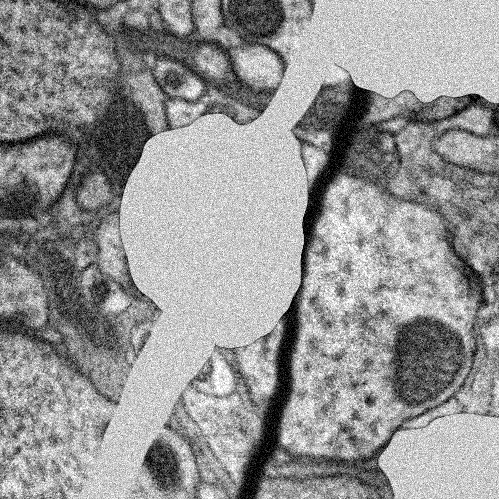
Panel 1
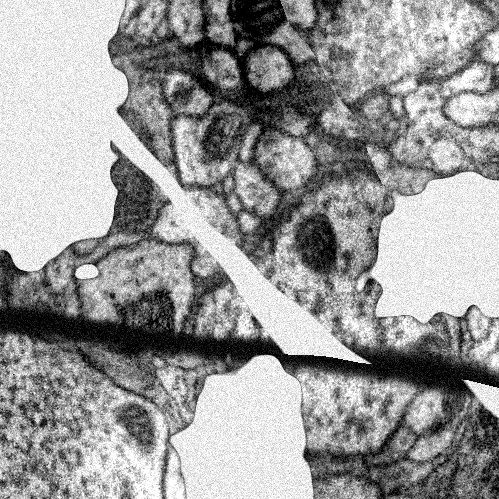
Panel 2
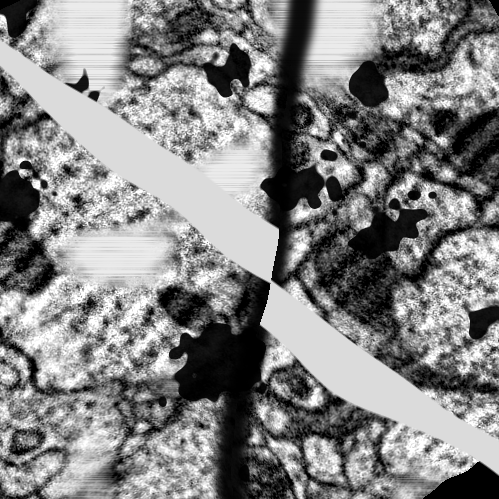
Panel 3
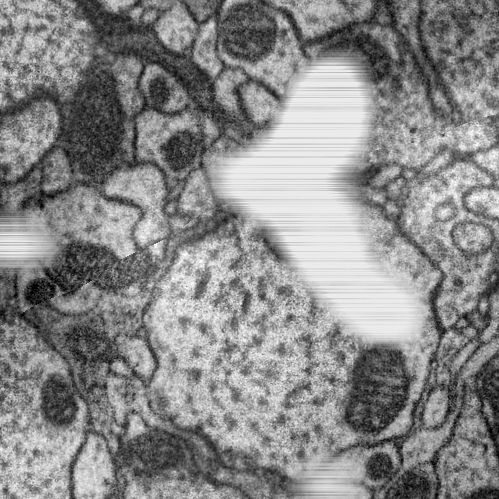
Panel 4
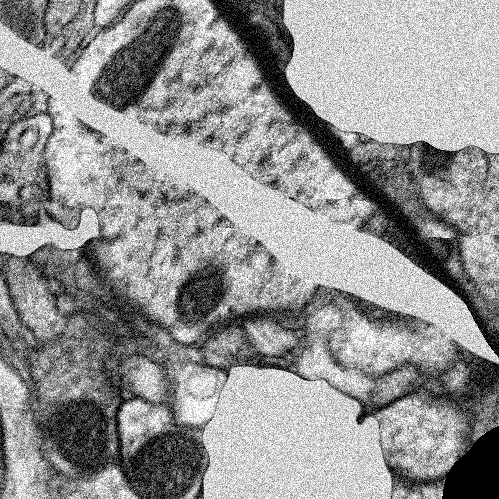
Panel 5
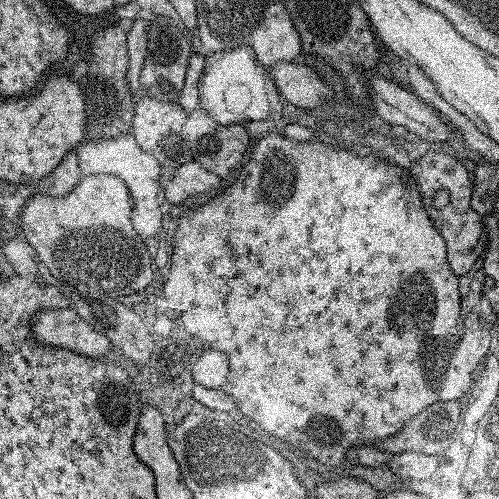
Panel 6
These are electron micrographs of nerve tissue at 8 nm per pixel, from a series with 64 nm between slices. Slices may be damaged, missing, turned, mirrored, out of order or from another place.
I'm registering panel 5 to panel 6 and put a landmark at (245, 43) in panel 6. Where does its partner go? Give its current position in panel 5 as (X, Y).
(173, 426)

